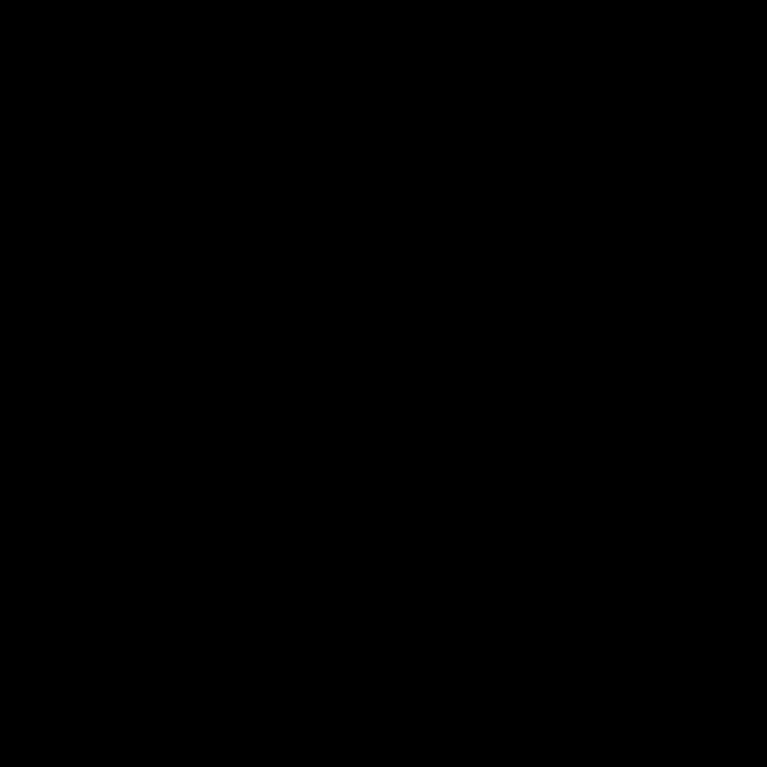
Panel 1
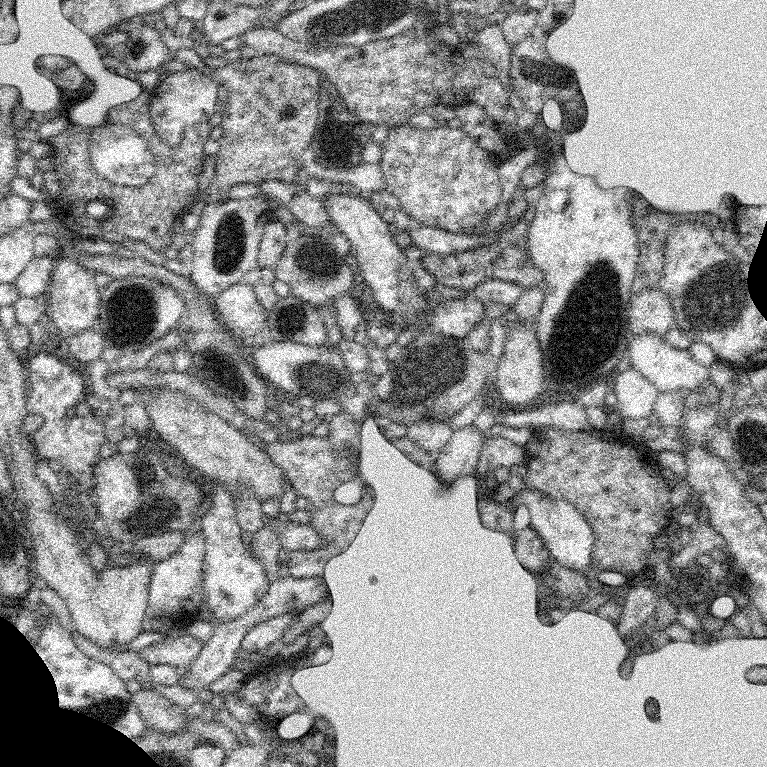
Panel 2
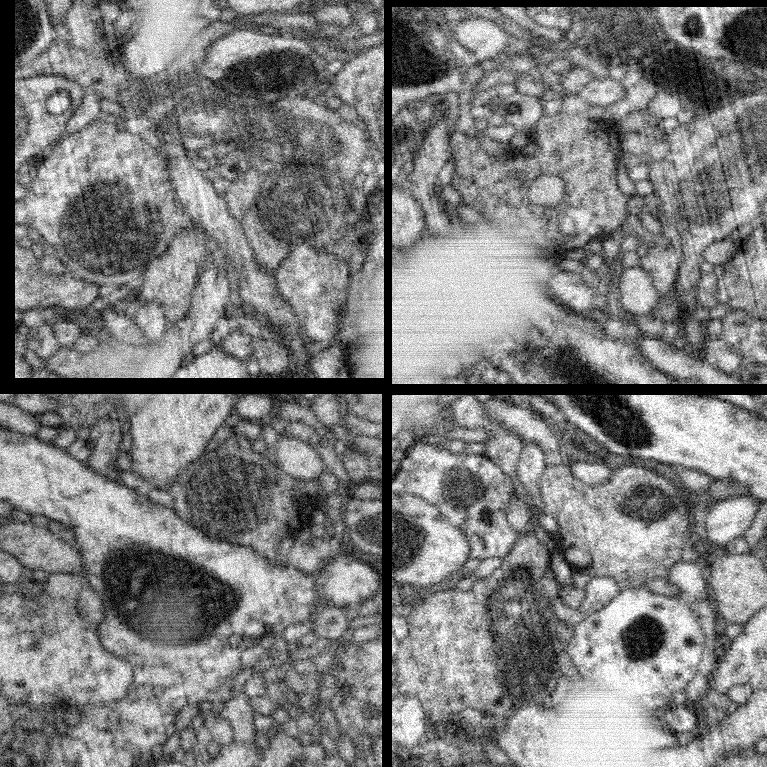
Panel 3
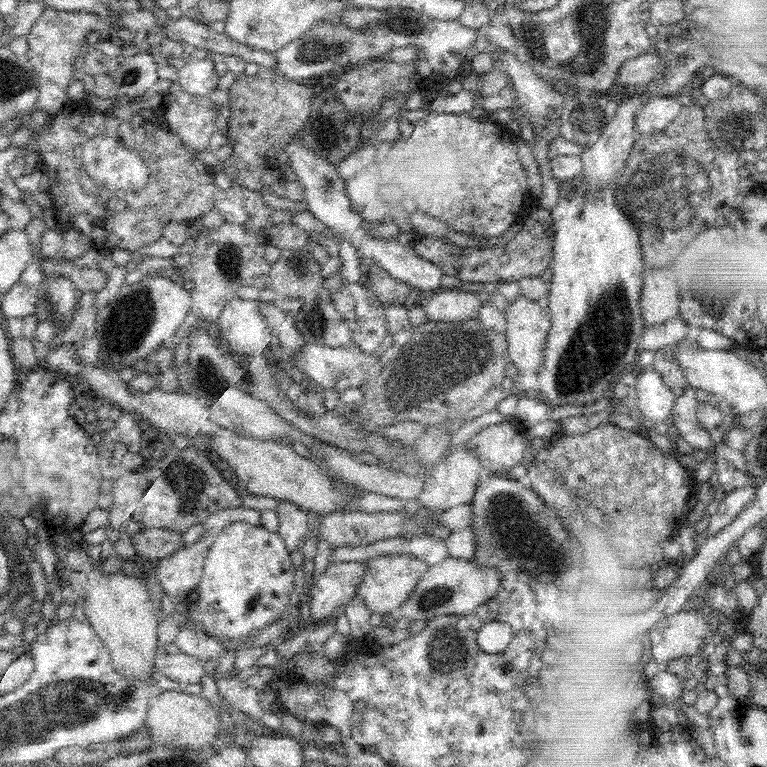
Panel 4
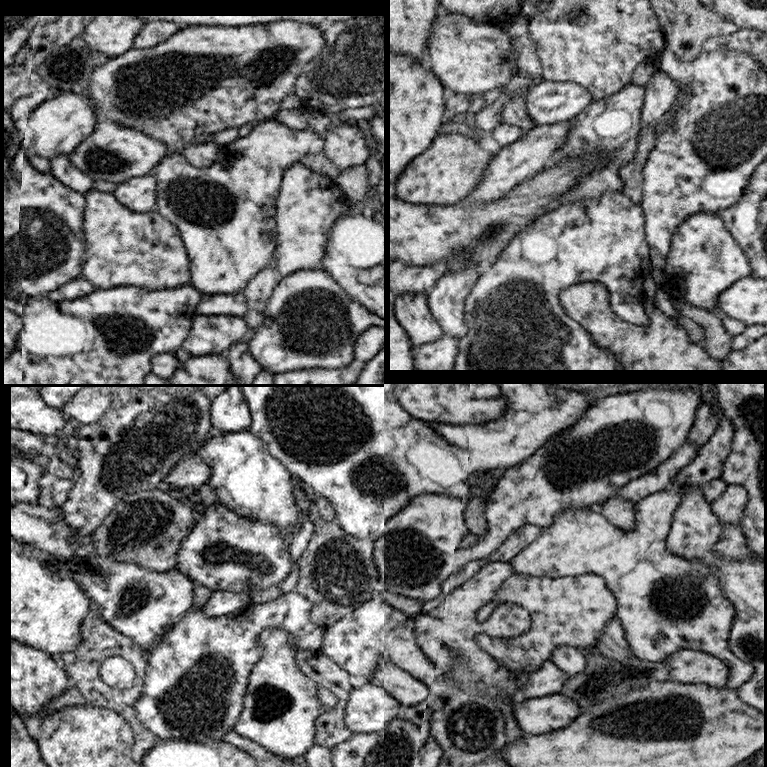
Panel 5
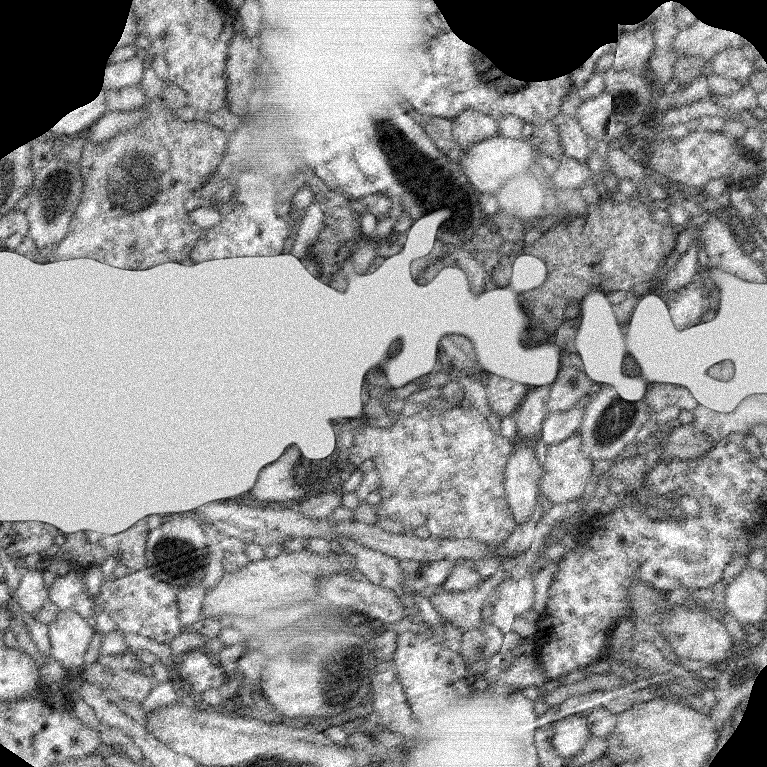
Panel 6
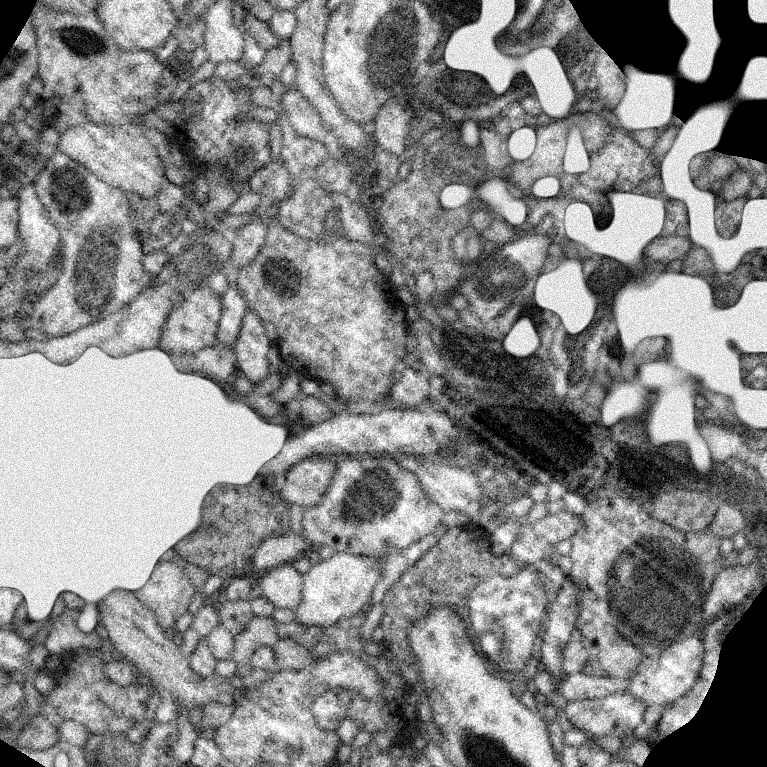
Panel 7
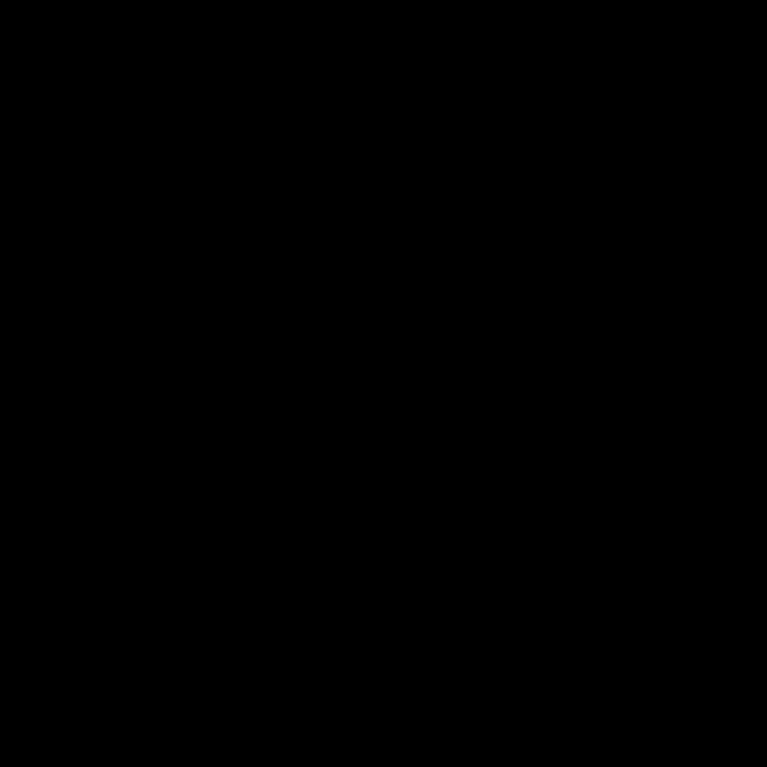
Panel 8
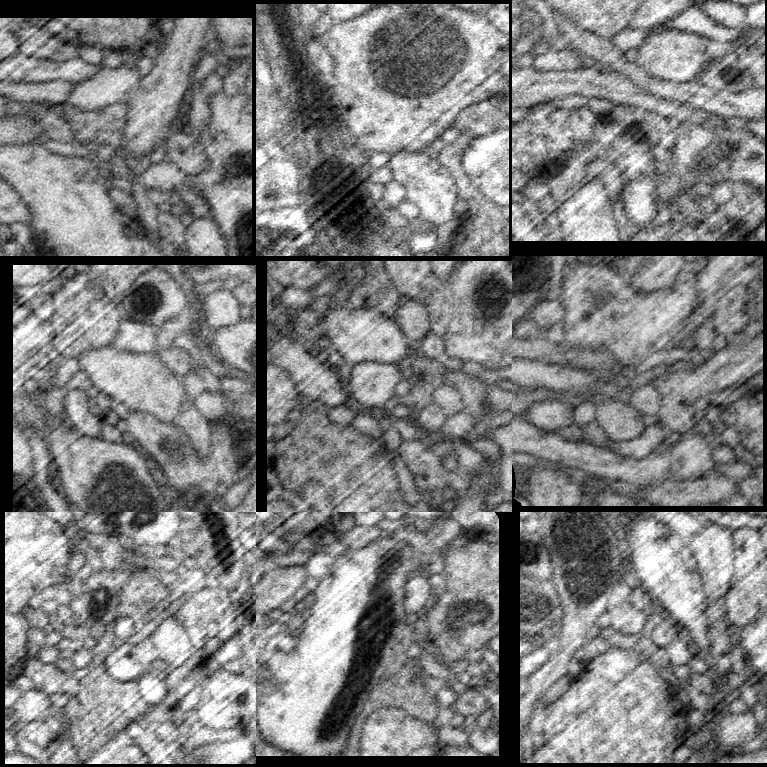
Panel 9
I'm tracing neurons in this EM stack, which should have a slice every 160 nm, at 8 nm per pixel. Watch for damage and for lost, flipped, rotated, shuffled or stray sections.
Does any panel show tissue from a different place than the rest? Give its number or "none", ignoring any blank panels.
5

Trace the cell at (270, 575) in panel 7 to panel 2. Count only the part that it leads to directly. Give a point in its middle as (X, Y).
(637, 397)

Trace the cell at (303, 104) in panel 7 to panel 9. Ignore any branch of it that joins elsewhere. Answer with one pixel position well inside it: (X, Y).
(729, 316)

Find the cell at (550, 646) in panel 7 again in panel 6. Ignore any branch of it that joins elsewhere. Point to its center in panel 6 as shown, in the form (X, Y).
(242, 69)

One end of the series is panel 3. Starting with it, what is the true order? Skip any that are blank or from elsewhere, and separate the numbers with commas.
3, 4, 2, 6, 9, 7

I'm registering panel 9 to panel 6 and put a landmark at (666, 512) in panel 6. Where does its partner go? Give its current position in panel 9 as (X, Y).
(681, 168)

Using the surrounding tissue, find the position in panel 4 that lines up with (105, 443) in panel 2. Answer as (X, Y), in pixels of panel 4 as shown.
(97, 454)

